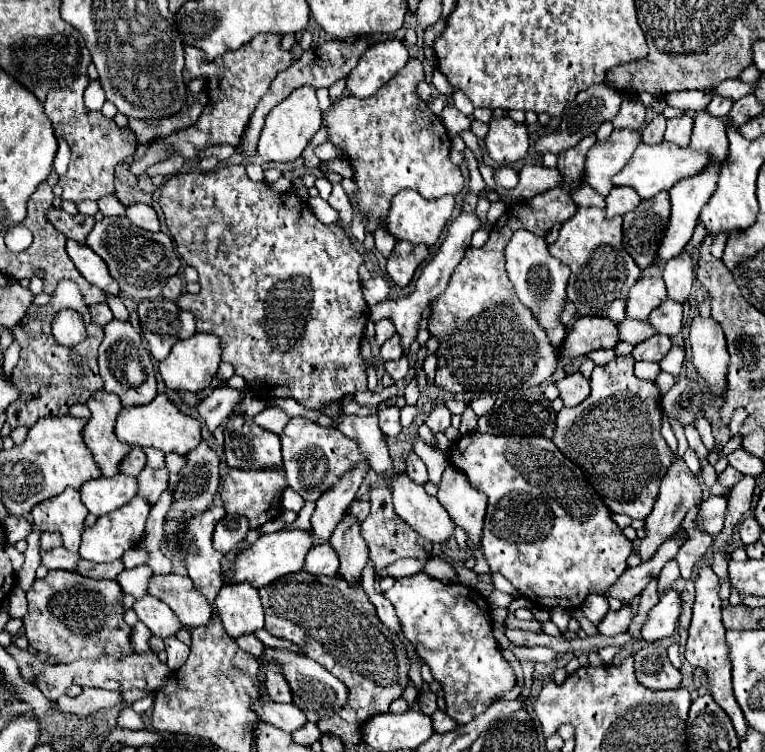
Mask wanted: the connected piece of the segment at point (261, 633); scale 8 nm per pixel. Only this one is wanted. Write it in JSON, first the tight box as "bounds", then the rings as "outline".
{"bounds":[255,628,303,654],"outline":[[[262,628],[255,632],[255,636],[265,645],[272,648],[279,648],[279,649],[288,649],[290,651],[294,651],[298,654],[303,654],[302,651],[300,651],[300,647],[297,645],[294,645],[293,643],[290,643],[289,641],[276,638],[266,629]]]}

